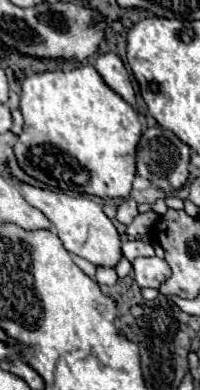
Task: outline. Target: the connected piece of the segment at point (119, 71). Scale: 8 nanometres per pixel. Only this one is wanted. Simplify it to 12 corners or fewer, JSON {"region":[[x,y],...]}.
{"region":[[114,53],[98,55],[104,83],[136,109],[126,67]]}

